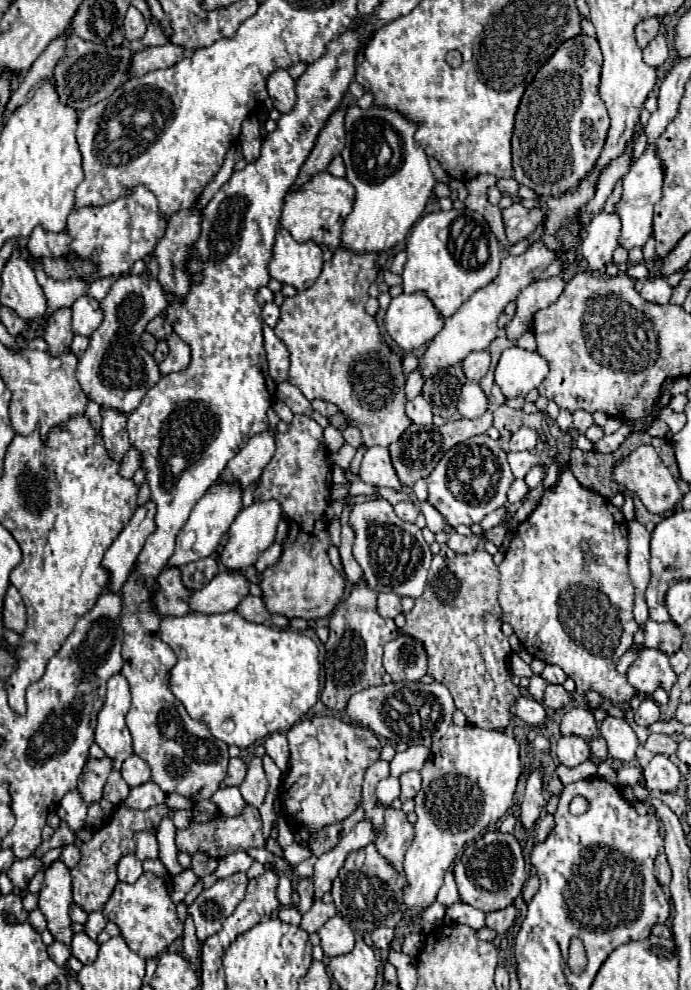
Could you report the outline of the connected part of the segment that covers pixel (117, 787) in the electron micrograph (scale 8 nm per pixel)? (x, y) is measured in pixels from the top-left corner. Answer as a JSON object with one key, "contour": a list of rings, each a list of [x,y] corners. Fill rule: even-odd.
{"contour":[[[112,770],[108,776],[108,782],[104,786],[104,798],[118,806],[122,800],[128,798],[128,794],[130,794],[130,786],[124,784],[124,778],[120,776],[118,770]]]}

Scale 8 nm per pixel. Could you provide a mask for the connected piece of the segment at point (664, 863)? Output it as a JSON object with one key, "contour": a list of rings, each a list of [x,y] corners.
{"contour":[[[658,854],[656,862],[654,862],[654,876],[656,876],[656,880],[658,880],[662,886],[666,886],[668,880],[672,878],[672,870],[670,870],[668,860],[666,860],[664,854]]]}

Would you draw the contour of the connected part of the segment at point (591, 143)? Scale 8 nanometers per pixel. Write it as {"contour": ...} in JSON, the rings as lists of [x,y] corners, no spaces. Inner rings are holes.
{"contour":[[[580,34],[564,42],[538,70],[526,88],[512,136],[512,164],[516,182],[540,196],[560,196],[572,190],[594,166],[602,152],[610,124],[598,96],[602,52],[596,38]]]}

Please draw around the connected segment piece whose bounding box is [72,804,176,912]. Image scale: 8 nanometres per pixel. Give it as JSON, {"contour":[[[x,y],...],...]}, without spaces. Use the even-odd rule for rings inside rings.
{"contour":[[[158,804],[150,810],[132,810],[128,806],[118,806],[114,810],[114,814],[110,816],[110,820],[92,834],[92,838],[88,842],[84,842],[80,846],[82,858],[76,864],[76,868],[72,870],[72,884],[74,884],[74,898],[76,904],[82,906],[86,912],[92,910],[102,910],[106,900],[110,898],[118,878],[116,878],[116,866],[120,856],[126,854],[134,854],[136,852],[136,832],[152,832],[156,834],[160,822],[164,816],[174,816],[176,810],[172,810],[166,804]]]}

